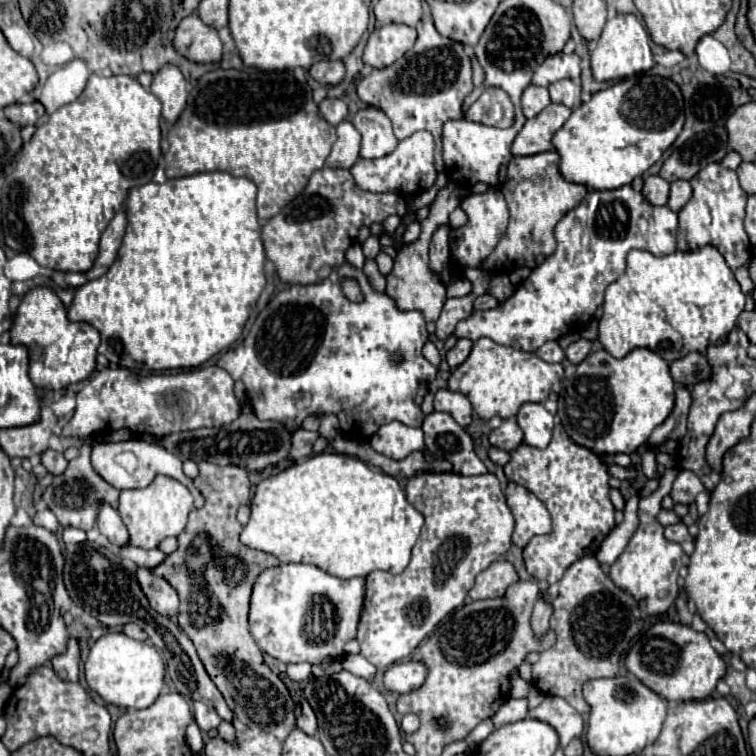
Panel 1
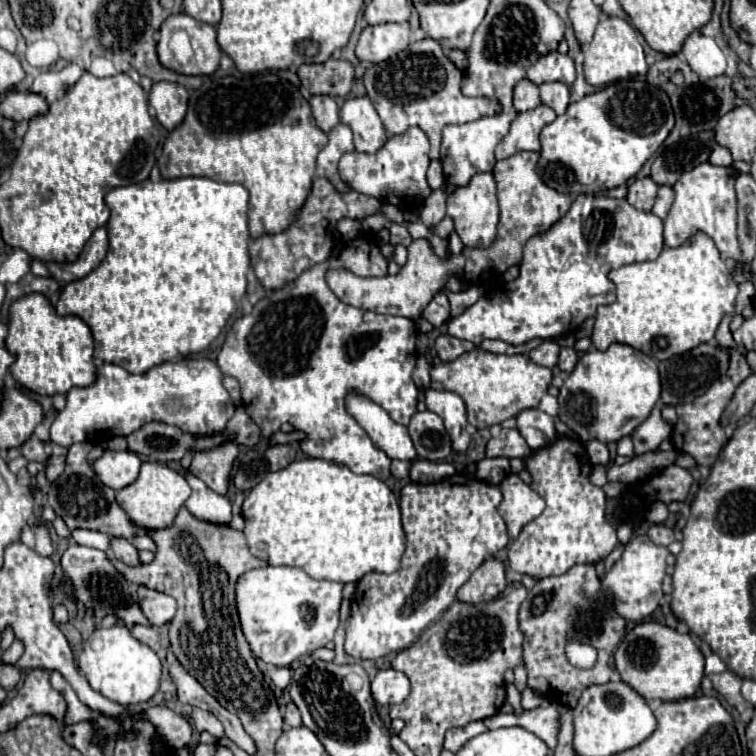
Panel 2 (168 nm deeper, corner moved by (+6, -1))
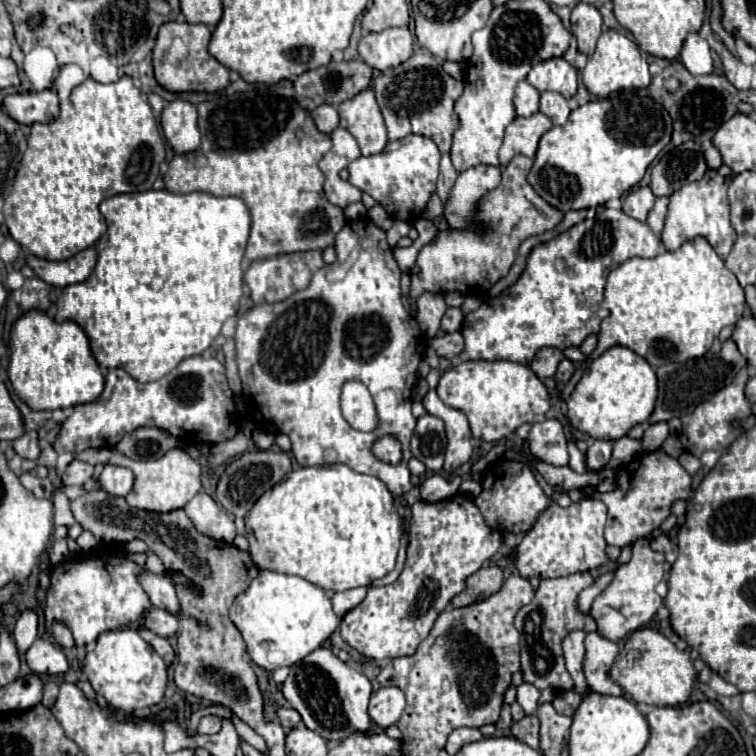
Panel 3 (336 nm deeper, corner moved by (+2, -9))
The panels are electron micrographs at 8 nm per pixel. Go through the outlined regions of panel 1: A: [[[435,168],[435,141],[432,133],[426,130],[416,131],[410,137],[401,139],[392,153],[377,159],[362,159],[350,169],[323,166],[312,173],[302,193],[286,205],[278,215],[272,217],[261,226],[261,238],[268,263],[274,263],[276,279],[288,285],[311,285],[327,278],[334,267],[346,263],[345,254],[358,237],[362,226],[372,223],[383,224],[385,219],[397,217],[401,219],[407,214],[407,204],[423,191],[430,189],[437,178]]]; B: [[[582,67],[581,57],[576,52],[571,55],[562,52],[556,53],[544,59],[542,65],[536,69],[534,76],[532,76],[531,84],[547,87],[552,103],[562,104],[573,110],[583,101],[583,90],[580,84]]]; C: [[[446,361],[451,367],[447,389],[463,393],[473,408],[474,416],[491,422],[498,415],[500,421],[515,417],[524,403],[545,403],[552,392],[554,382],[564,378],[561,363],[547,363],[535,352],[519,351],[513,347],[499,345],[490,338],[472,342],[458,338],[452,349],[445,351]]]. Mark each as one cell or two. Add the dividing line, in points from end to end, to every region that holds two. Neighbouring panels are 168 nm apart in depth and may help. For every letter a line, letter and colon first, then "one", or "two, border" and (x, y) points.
A: two, border (349, 170), (354, 182), (363, 190), (379, 193), (394, 192), (408, 202)
B: two, border (579, 81), (572, 78), (561, 78), (552, 82), (547, 87)
C: two, border (473, 342), (467, 356), (452, 370)

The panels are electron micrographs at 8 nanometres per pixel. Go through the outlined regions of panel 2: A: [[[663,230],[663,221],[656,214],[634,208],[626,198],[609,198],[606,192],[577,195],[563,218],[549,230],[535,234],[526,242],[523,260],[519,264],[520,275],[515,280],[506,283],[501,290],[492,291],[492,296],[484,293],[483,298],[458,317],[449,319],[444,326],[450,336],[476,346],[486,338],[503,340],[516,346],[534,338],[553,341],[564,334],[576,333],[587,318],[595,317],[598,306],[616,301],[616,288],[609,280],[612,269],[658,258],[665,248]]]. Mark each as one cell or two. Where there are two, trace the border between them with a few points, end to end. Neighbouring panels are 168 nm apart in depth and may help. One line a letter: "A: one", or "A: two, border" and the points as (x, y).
A: one

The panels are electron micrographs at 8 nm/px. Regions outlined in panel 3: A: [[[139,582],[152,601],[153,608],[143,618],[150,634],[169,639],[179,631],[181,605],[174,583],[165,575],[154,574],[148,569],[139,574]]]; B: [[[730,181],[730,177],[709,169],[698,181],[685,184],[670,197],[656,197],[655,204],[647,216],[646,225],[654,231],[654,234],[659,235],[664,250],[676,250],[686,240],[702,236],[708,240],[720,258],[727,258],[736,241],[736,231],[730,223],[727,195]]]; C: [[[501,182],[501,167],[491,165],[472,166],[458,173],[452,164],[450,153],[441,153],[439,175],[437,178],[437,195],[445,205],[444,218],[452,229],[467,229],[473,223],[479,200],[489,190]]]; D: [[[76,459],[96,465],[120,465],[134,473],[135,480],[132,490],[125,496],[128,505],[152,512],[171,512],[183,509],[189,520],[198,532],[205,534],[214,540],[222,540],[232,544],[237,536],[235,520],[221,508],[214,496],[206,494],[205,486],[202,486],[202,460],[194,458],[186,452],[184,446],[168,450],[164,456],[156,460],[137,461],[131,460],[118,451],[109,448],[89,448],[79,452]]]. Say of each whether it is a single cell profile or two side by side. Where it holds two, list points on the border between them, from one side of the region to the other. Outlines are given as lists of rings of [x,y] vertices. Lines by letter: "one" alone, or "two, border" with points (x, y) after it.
A: two, border (153, 607), (166, 609), (178, 617)
B: two, border (669, 197), (665, 216), (660, 235)
C: two, border (458, 173), (450, 189), (444, 204)
D: two, border (204, 489), (198, 491), (183, 506), (183, 509)

